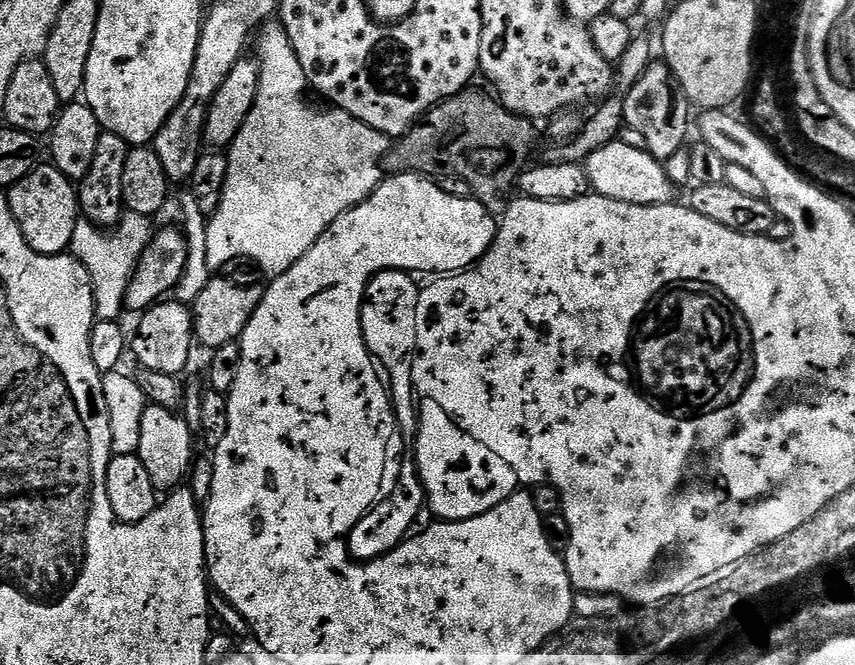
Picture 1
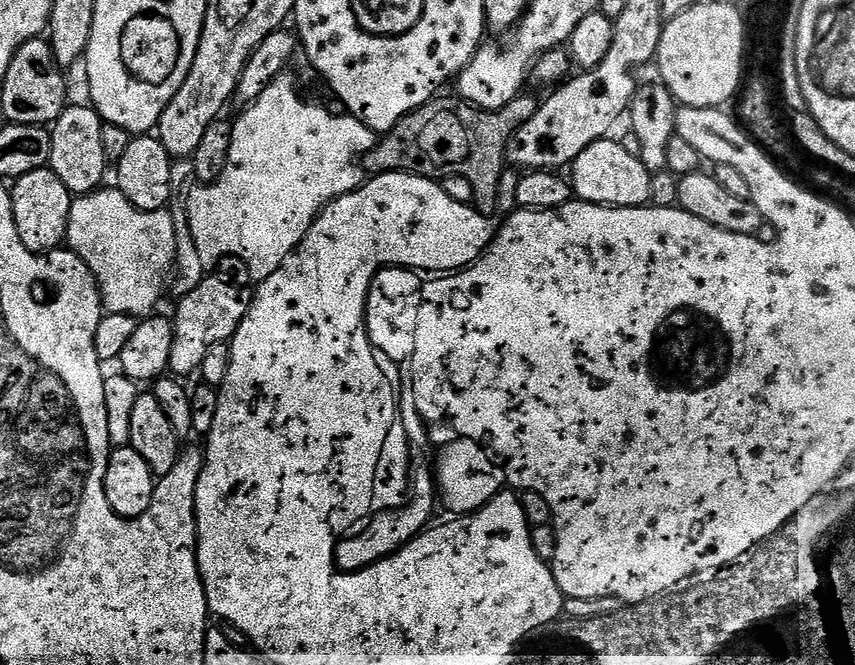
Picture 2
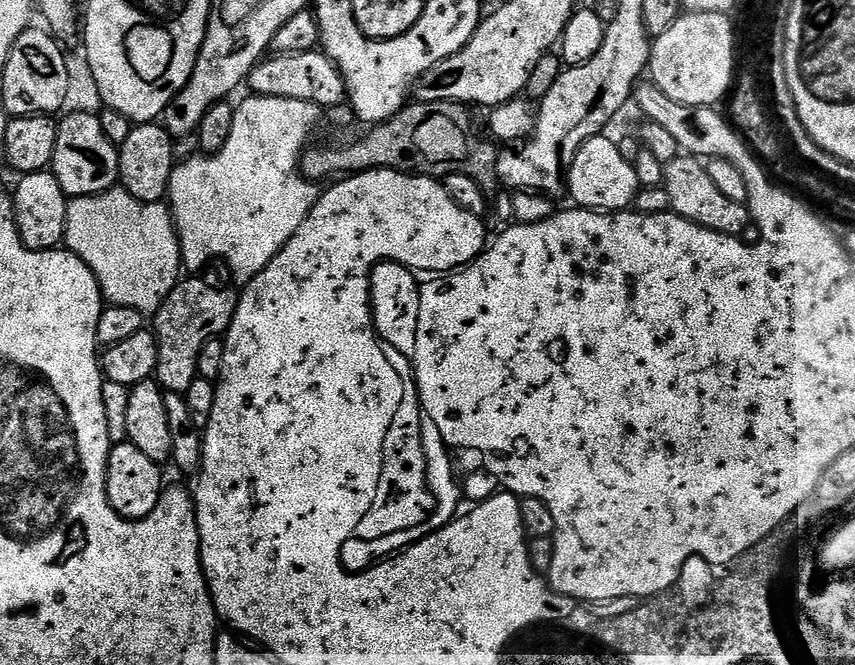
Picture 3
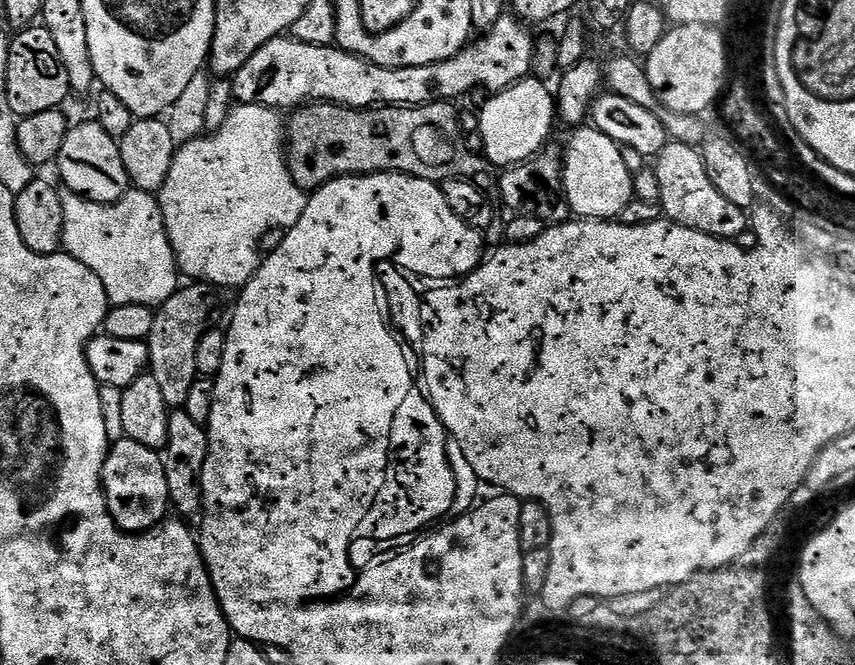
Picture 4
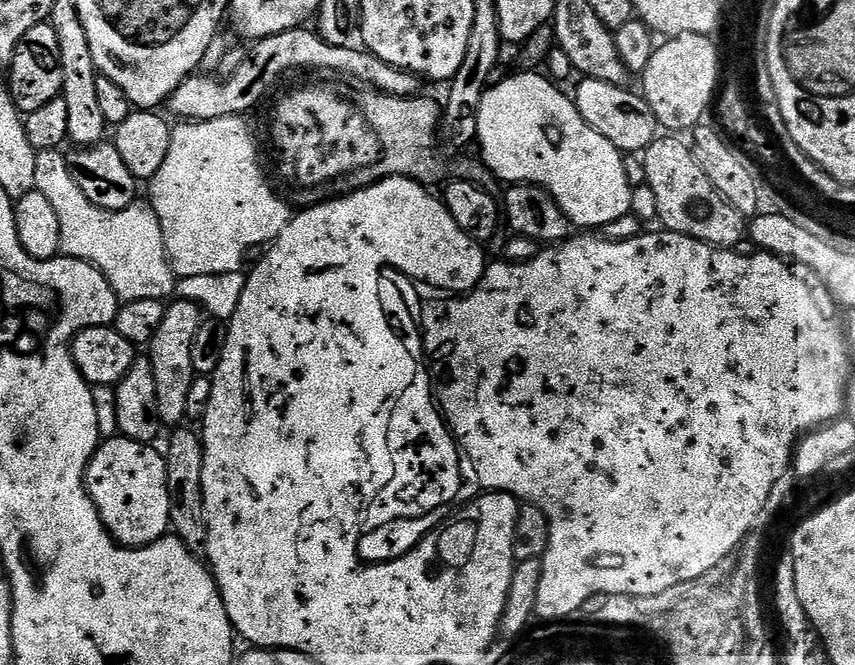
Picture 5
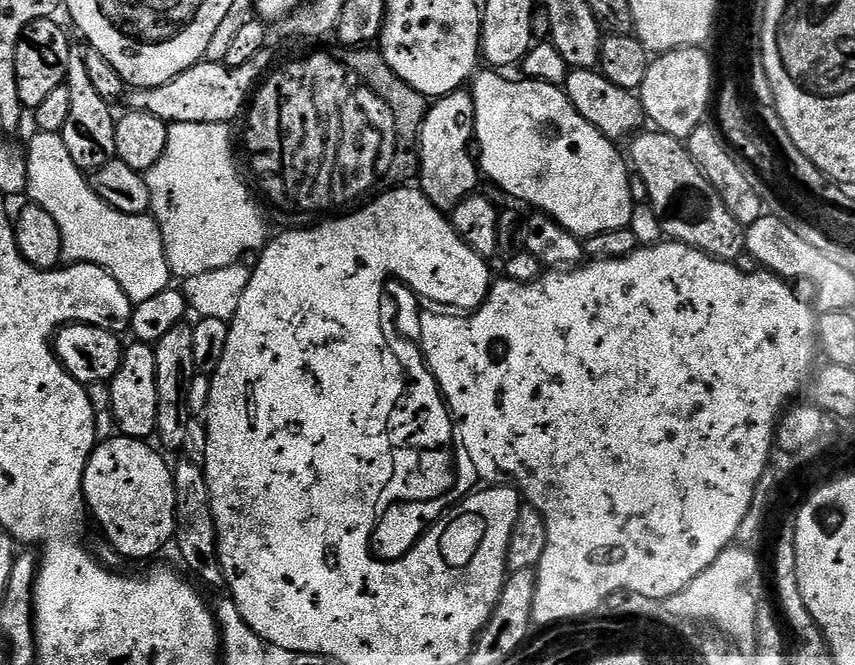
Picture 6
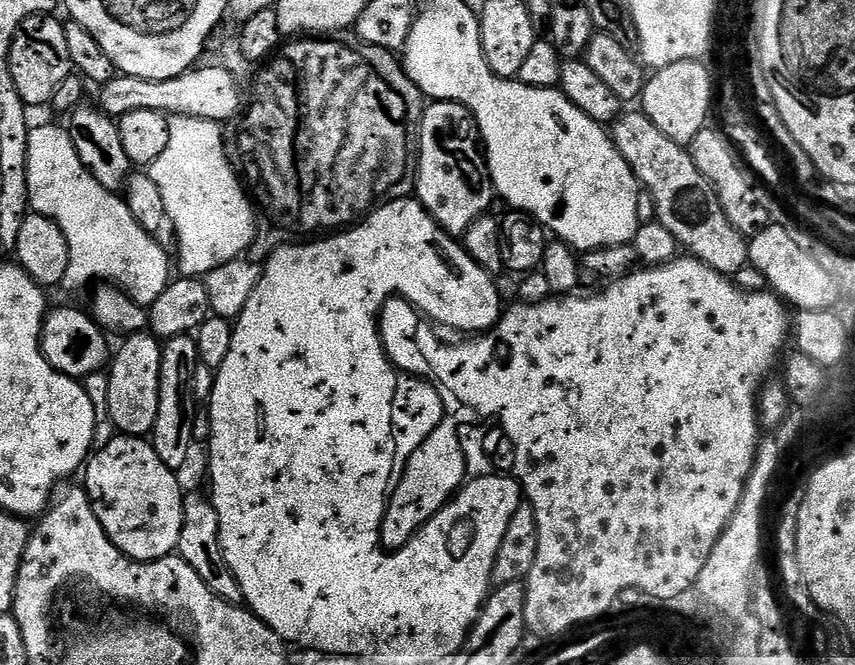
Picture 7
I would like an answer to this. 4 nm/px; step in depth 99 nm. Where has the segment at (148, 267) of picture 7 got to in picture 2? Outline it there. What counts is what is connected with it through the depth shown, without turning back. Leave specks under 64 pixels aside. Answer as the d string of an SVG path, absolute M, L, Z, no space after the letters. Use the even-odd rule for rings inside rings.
M104 186L73 199L66 244L91 270L100 287L105 313L147 318L157 311L156 303L176 260L176 220L170 213L138 210L115 186Z

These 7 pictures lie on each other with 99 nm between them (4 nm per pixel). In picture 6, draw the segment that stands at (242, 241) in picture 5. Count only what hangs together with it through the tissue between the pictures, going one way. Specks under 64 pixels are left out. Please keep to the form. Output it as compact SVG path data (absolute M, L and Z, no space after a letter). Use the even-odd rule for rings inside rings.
M227 124L171 125L170 138L166 142L166 150L162 150L162 158L158 158L156 165L146 174L152 199L150 212L164 236L168 268L173 277L181 281L243 261L244 252L255 253L263 249L269 239L270 231L264 225L264 216L259 206L252 201L236 169L236 156L232 153L232 130Z

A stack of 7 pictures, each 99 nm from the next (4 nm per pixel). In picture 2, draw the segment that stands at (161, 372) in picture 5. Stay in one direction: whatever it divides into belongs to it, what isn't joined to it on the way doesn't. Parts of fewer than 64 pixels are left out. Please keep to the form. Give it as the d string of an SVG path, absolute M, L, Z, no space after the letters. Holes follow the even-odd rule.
M212 276L201 284L196 284L180 300L176 308L176 316L172 320L174 330L174 346L170 346L169 369L177 377L185 378L191 374L199 373L202 358L213 346L228 344L238 330L242 318L246 318L248 308L252 304L253 293L231 284L228 280L219 280Z

